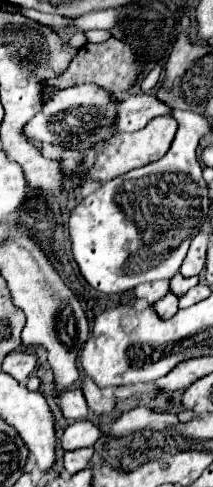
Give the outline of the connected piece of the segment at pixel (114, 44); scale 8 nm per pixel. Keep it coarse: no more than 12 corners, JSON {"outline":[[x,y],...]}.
{"outline":[[84,44],[48,88],[96,84],[124,100],[142,64],[130,44]]}

